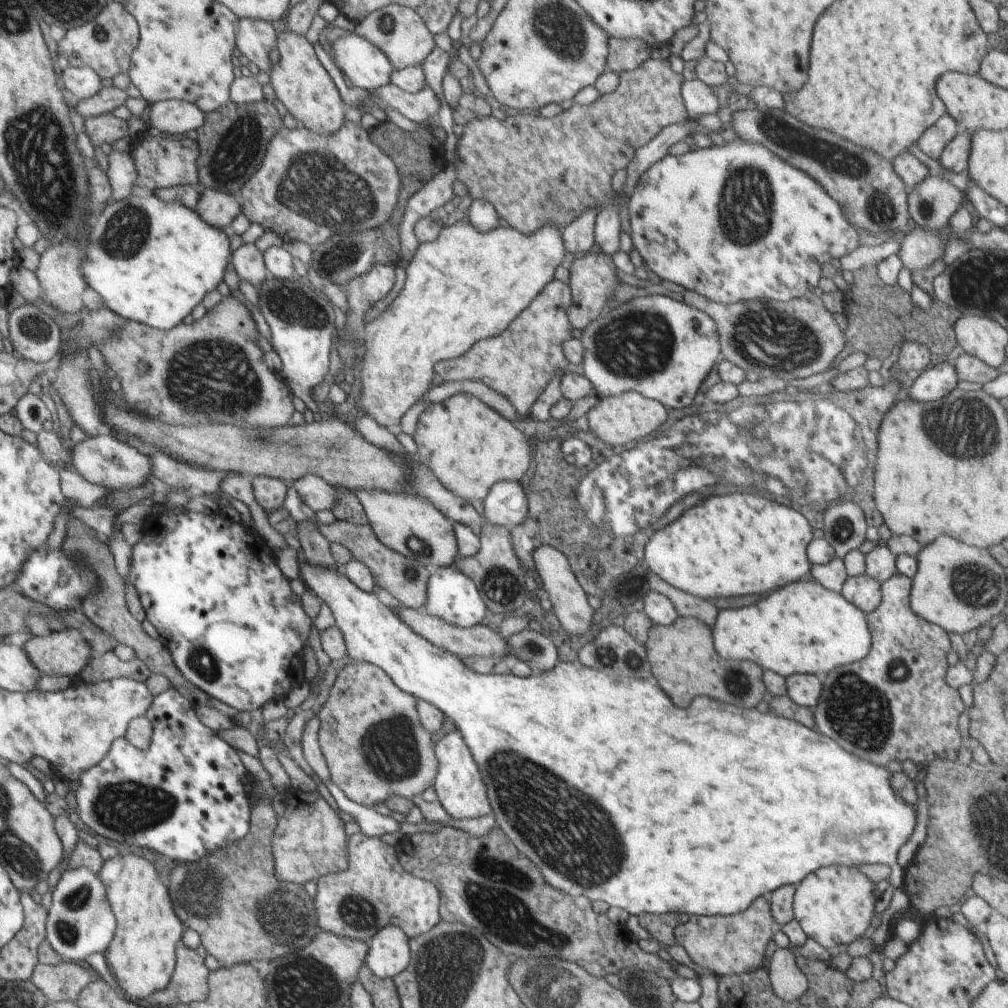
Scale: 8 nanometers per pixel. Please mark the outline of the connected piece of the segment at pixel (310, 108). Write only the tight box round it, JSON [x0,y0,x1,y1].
[269,30,347,134]

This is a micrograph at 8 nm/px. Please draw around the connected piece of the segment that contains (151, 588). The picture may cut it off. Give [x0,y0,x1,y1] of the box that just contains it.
[127,509,312,712]

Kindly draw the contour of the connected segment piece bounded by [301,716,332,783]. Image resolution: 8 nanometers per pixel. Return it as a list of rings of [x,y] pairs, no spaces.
[[[318,716],[310,718],[304,727],[301,737],[301,744],[304,757],[313,771],[319,776],[323,783],[332,781],[330,770],[326,764],[326,759],[322,754],[318,732],[320,729],[320,720]]]

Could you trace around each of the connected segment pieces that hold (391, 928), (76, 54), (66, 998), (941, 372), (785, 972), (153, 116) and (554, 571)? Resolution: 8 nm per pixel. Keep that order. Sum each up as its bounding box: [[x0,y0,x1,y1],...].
[[365,924,411,978],[57,1,139,80],[31,962,102,1002],[905,359,958,404],[768,948,808,1003],[149,100,206,135],[532,543,594,636]]

